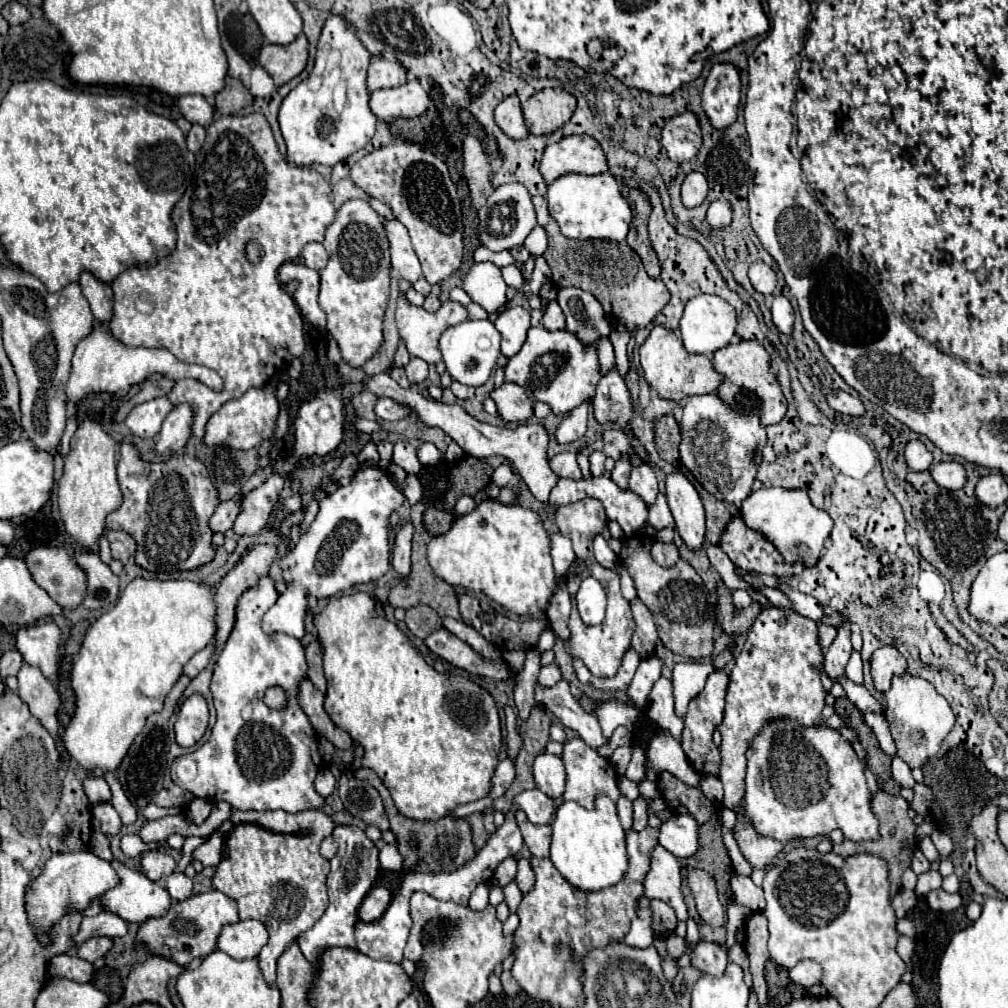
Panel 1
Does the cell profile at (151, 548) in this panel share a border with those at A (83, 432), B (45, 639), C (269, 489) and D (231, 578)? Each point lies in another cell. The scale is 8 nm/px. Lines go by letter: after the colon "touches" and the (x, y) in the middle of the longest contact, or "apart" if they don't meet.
A: touches (119, 489)
B: apart
C: apart
D: apart

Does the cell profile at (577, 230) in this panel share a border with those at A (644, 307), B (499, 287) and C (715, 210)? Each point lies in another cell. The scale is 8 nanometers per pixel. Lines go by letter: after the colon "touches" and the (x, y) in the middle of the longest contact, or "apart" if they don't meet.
A: touches (575, 238)
B: apart
C: apart

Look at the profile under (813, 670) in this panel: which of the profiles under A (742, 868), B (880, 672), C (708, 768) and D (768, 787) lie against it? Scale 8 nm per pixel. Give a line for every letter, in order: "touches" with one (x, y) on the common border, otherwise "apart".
A: touches (742, 853)
B: apart
C: touches (724, 700)
D: touches (746, 769)

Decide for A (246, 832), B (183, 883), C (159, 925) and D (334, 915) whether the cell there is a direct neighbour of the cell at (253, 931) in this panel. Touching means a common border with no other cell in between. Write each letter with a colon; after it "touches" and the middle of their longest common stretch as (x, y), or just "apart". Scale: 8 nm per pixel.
A: touches (265, 929)
B: apart
C: touches (221, 930)
D: apart

